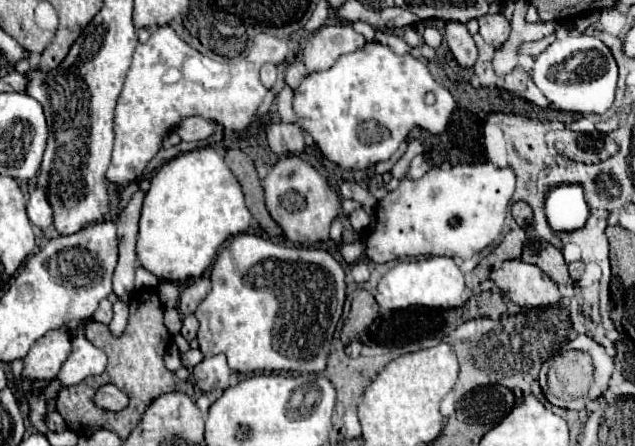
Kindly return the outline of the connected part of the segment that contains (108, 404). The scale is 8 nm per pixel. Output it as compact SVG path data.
M105 384L101 386L95 396L93 396L95 406L99 406L101 410L109 410L109 412L119 412L129 404L129 398L113 384Z

